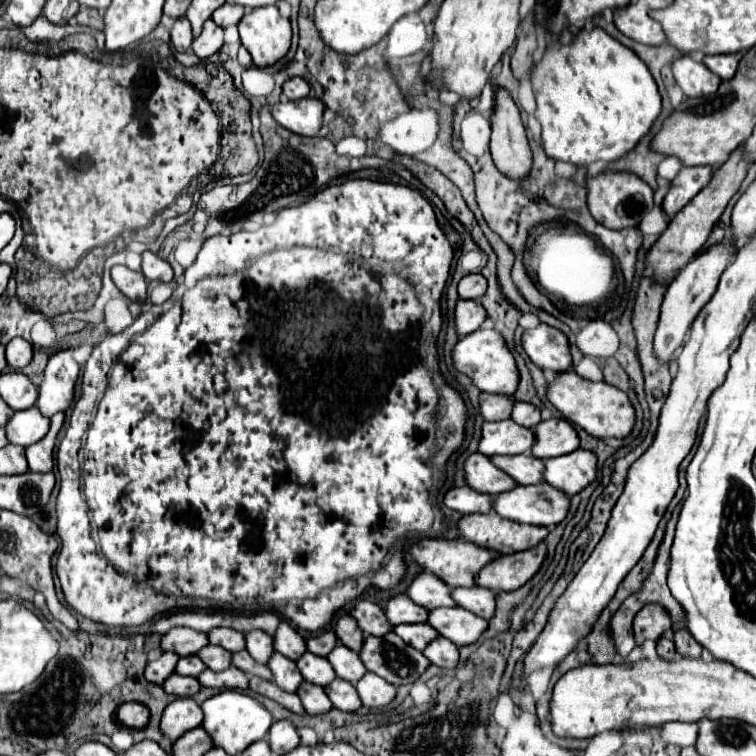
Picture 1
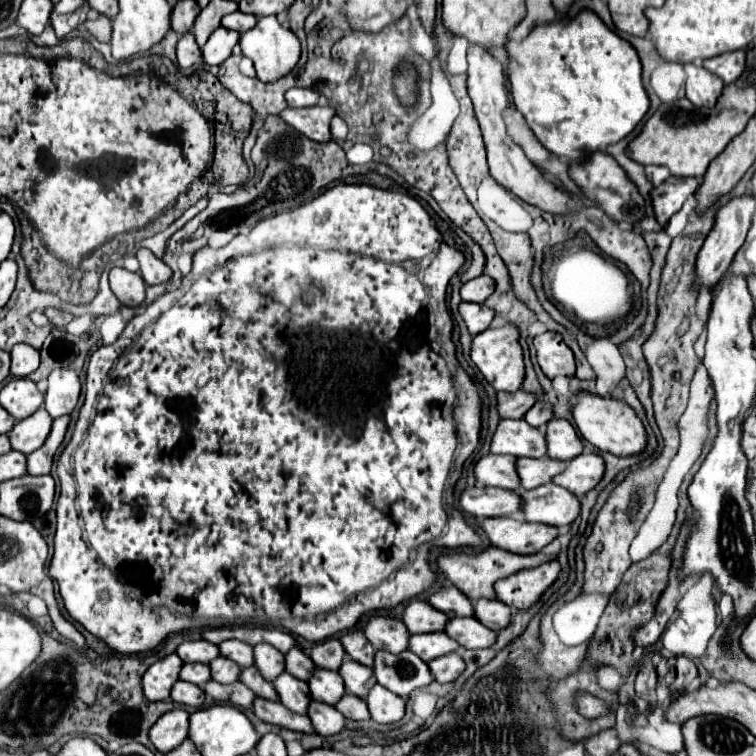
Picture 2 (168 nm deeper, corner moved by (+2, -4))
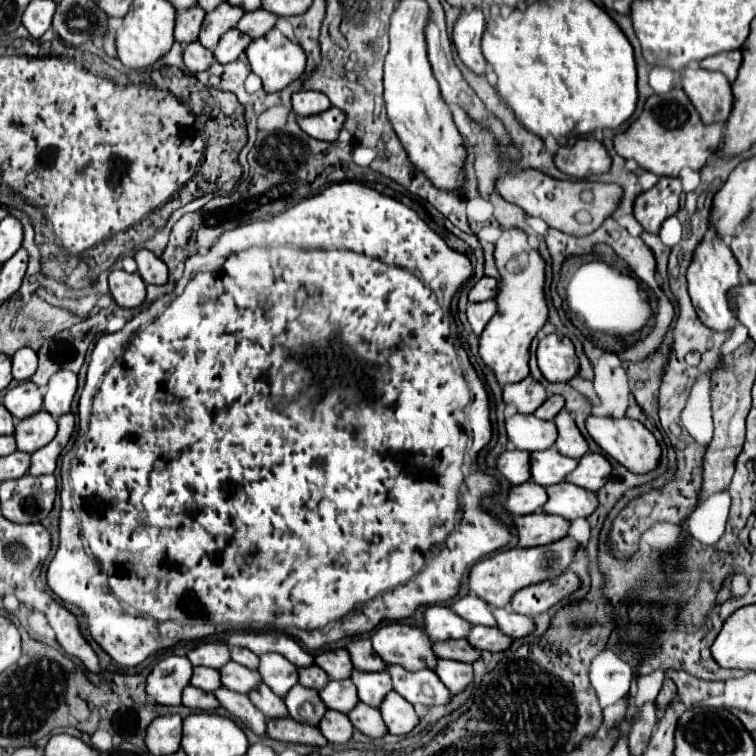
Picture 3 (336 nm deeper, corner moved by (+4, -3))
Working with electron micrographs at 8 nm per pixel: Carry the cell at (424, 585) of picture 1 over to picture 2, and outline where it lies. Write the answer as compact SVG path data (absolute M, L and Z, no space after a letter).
M451 586L451 588L441 588L441 590L433 592L433 594L427 598L427 602L429 602L435 610L439 610L439 612L443 612L443 614L447 614L447 616L473 616L469 598L463 596L455 586Z

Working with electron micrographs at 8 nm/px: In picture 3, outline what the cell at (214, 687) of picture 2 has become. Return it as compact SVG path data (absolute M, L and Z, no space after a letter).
M221 687L215 691L215 697L233 717L237 717L255 735L259 735L259 737L265 735L267 725L263 721L263 715L261 715L261 711L257 711L257 707L253 707L253 703L247 695L239 695L239 693L229 691L227 687Z

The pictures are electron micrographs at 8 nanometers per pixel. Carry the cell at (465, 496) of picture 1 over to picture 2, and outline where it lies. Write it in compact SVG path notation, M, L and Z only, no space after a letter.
M467 488L461 494L459 506L463 512L481 518L519 514L519 494L501 488Z

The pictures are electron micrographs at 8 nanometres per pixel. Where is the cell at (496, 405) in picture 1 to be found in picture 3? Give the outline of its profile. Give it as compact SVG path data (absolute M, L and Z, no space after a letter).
M525 377L519 383L503 387L503 401L513 405L519 413L535 413L547 399L545 387L533 377Z

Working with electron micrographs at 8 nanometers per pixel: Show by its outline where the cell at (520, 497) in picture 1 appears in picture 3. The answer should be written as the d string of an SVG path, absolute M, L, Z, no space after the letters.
M567 481L551 485L547 487L547 491L549 491L549 501L543 507L545 513L561 515L569 521L575 521L579 517L589 517L599 505L597 495L593 491L581 489Z

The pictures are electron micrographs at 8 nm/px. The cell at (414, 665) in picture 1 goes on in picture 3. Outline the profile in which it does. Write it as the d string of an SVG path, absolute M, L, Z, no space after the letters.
M389 665L387 671L391 673L393 689L413 705L447 705L453 699L435 671L425 669L411 673L393 665Z

